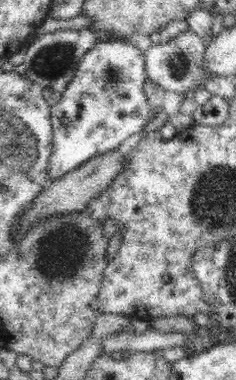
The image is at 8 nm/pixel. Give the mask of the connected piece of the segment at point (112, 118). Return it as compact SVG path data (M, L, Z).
M111 38L100 41L81 57L75 76L61 99L51 106L53 146L48 159L50 181L61 179L98 154L118 149L130 135L143 133L152 115L143 88L148 81L143 55L138 46L127 40Z

